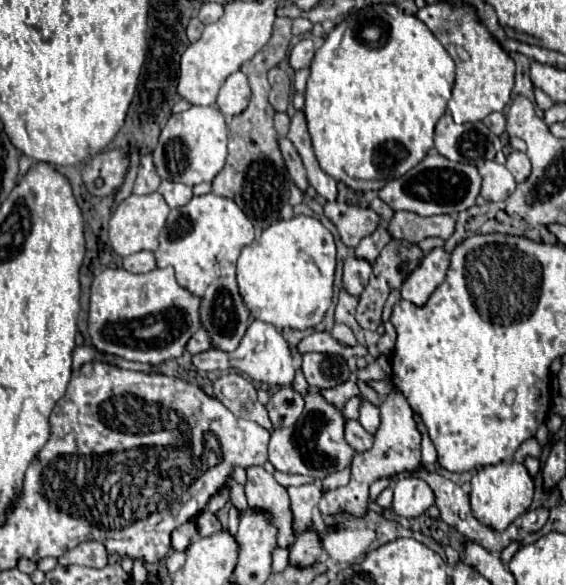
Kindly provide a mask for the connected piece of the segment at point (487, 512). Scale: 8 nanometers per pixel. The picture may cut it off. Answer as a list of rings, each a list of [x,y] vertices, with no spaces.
[[[502,461],[496,465],[482,467],[474,477],[472,477],[472,491],[470,491],[470,507],[474,517],[494,529],[494,531],[504,531],[516,517],[520,517],[532,503],[534,495],[534,481],[524,467],[524,463],[516,461]]]

